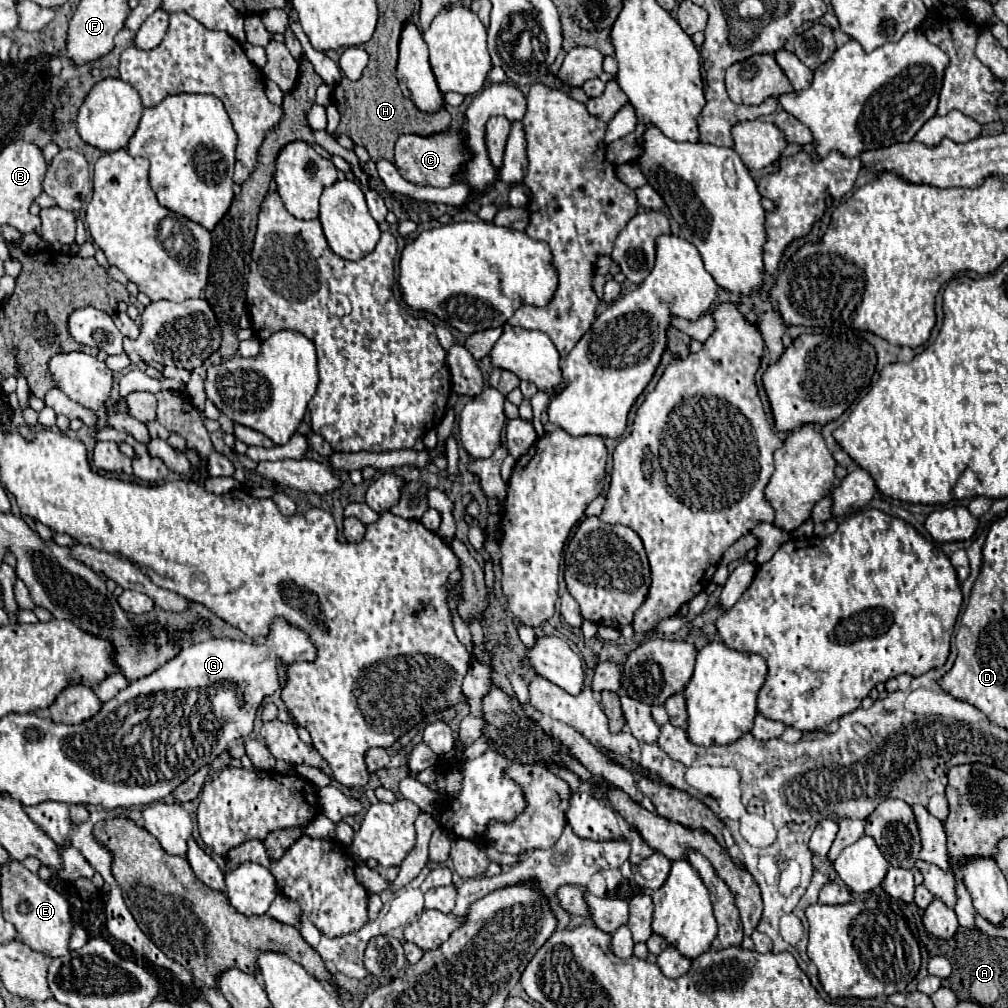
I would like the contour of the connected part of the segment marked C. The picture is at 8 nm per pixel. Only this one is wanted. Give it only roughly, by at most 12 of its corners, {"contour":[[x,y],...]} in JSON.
{"contour":[[465,130],[401,134],[397,172],[411,184],[447,188],[473,154]]}

